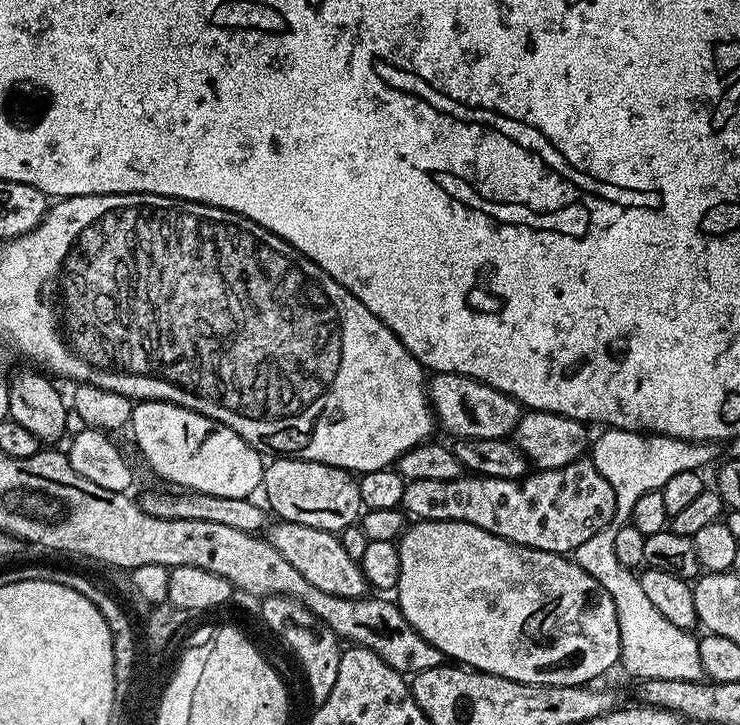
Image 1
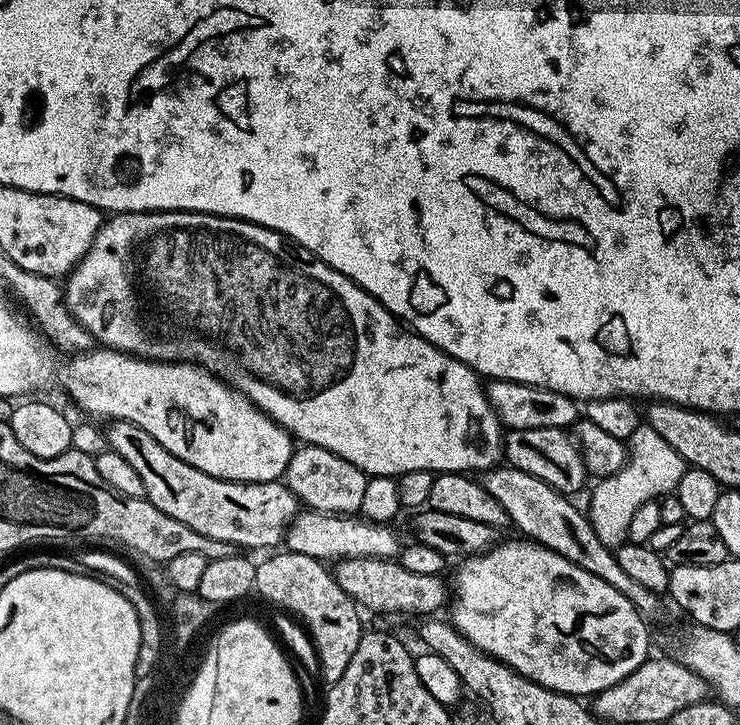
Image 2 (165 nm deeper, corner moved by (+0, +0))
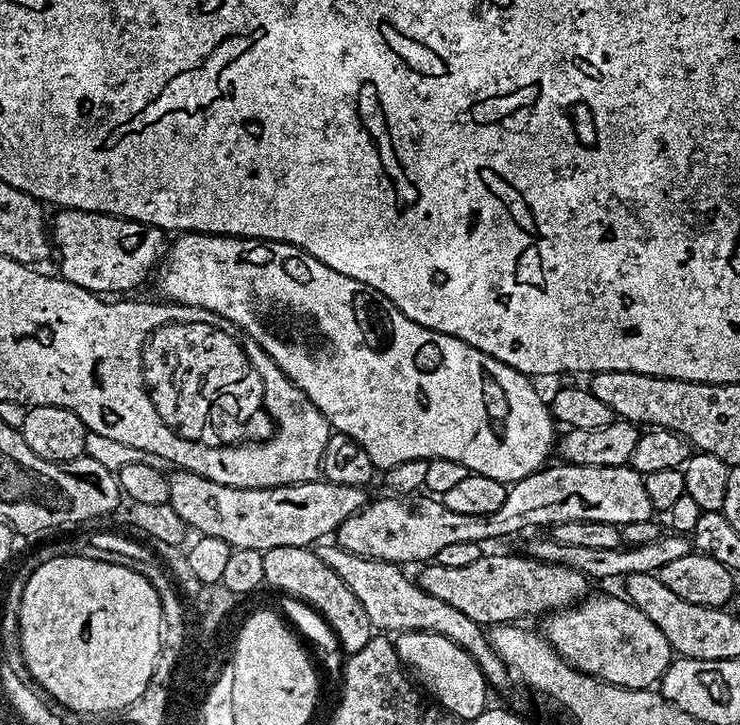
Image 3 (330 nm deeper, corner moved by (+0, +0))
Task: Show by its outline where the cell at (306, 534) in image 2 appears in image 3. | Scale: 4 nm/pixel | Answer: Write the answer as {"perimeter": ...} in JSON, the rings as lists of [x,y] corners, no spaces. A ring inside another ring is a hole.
{"perimeter":[[[563,462],[549,463],[531,472],[526,478],[515,480],[506,494],[506,502],[494,510],[494,514],[454,514],[454,510],[446,507],[443,499],[431,494],[413,494],[398,496],[384,494],[381,500],[373,499],[342,522],[334,533],[335,543],[342,550],[350,554],[358,554],[362,558],[385,560],[391,564],[409,566],[408,564],[423,565],[425,562],[435,561],[438,550],[445,546],[454,546],[454,542],[474,542],[480,544],[484,540],[500,540],[503,536],[512,536],[515,532],[524,532],[527,528],[540,528],[536,530],[551,529],[553,524],[562,522],[606,522],[623,526],[630,522],[646,522],[653,519],[654,509],[650,498],[646,495],[644,478],[634,471],[628,464],[622,466],[578,466]]]}

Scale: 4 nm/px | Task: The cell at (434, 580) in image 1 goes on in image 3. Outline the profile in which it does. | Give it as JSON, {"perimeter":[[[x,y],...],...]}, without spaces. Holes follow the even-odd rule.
{"perimeter":[[[620,594],[589,595],[570,608],[545,615],[542,623],[544,639],[571,668],[619,688],[651,689],[674,659],[666,634],[662,634],[662,630],[658,630],[638,606]]]}

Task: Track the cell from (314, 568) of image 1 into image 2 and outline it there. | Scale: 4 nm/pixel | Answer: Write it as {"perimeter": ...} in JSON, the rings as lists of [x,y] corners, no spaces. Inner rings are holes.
{"perimeter":[[[346,558],[335,565],[334,575],[351,600],[372,612],[413,612],[419,618],[428,618],[439,613],[436,611],[450,600],[449,585],[445,581],[444,585],[440,576],[414,574],[396,558]]]}

